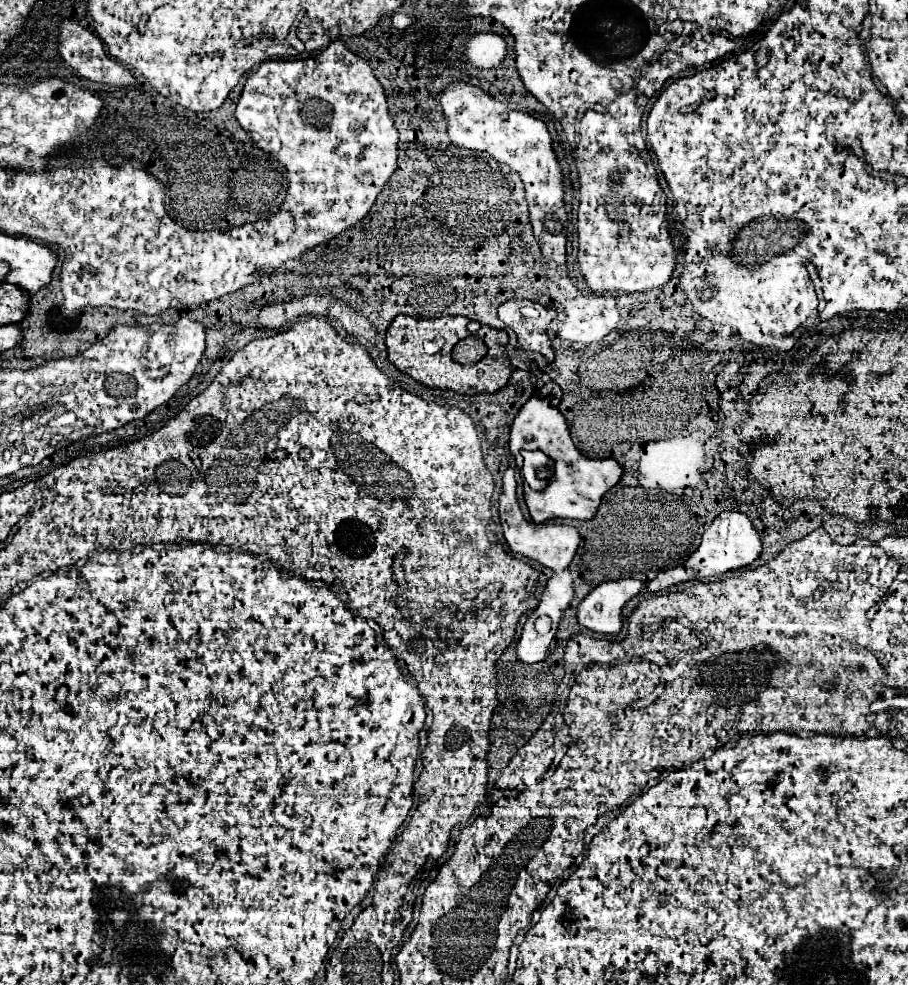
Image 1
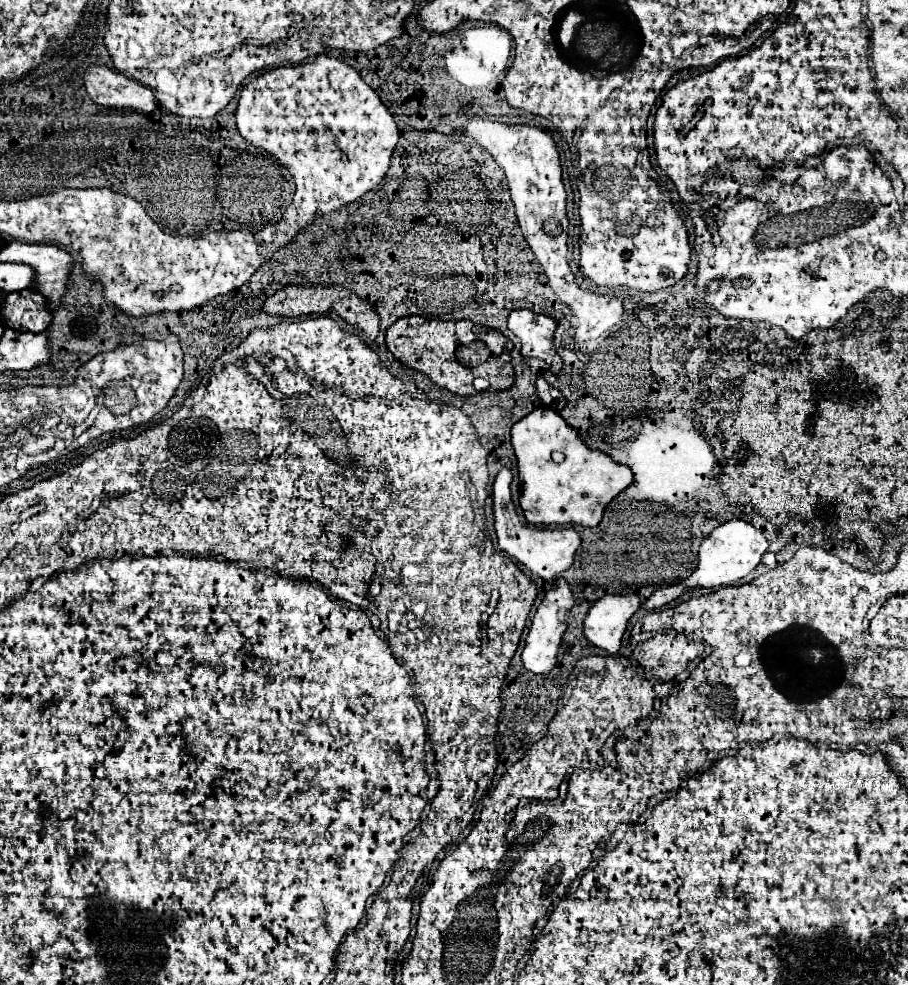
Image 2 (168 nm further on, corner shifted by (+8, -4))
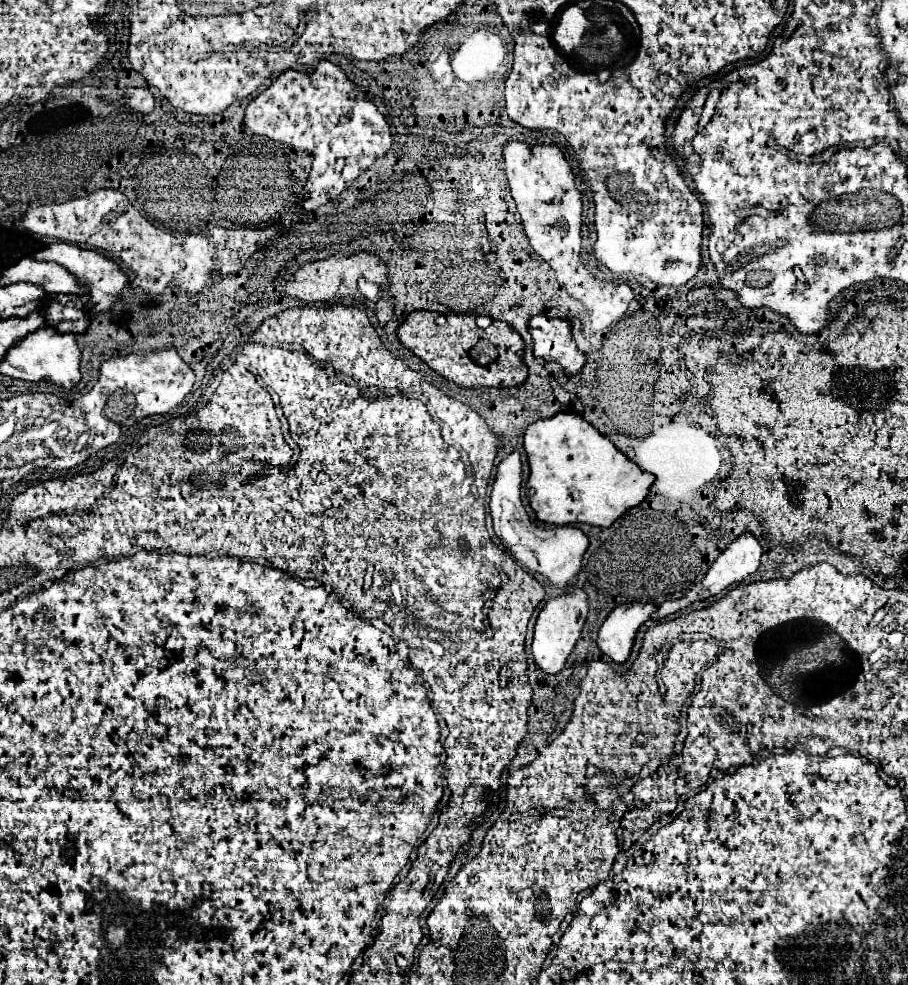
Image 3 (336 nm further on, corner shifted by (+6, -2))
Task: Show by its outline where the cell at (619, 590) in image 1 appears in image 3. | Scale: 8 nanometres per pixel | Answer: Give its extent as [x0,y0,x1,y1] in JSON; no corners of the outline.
[596,601,656,663]

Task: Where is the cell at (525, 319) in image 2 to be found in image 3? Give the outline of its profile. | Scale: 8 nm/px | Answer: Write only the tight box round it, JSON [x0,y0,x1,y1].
[528,315,586,373]

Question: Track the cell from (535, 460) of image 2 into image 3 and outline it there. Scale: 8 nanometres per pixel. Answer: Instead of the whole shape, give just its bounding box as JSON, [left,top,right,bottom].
[524,413,654,527]

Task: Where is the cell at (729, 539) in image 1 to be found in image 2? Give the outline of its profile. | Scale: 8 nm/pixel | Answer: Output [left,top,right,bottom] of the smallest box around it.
[642,519,768,611]

